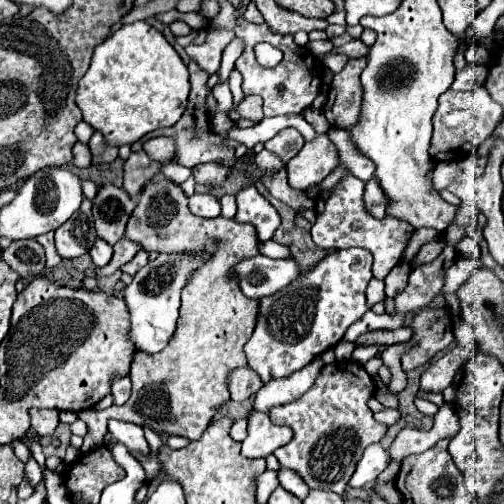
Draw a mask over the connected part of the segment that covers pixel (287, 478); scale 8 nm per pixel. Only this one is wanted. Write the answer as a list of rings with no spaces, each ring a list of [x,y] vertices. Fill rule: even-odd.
[[[280,470],[278,472],[278,480],[280,480],[282,488],[286,488],[288,492],[292,492],[300,500],[304,500],[308,496],[308,486],[304,484],[304,480],[296,472],[292,472],[292,470]]]

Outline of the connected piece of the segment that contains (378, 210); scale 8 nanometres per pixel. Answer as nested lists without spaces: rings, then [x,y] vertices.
[[[372,178],[366,184],[366,192],[364,192],[364,204],[366,210],[374,216],[374,218],[384,218],[384,208],[386,208],[386,200],[384,200],[384,192],[380,192],[380,184],[376,178]]]

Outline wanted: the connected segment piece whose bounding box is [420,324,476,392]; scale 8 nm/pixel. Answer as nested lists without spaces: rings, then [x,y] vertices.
[[[462,324],[460,328],[456,328],[454,336],[458,340],[458,346],[452,348],[440,360],[432,362],[428,370],[422,374],[422,380],[420,380],[422,392],[444,392],[452,384],[456,370],[474,354],[476,340],[474,340],[474,330],[468,324]]]

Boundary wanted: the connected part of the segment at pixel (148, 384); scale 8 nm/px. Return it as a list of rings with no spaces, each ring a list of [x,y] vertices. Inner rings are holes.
[[[162,178],[158,182],[150,182],[144,186],[140,194],[140,202],[134,208],[128,226],[126,226],[126,236],[140,244],[146,252],[174,252],[174,254],[208,254],[204,264],[196,268],[188,280],[188,286],[182,290],[182,306],[180,306],[180,318],[176,326],[176,336],[168,342],[168,348],[164,348],[160,354],[136,354],[130,366],[130,376],[132,376],[132,396],[124,406],[110,406],[106,410],[84,410],[78,416],[88,424],[88,434],[84,436],[82,444],[82,454],[90,452],[92,448],[98,448],[104,442],[104,434],[108,428],[110,418],[134,422],[142,428],[150,428],[158,434],[176,434],[184,436],[190,440],[200,440],[204,430],[208,428],[212,416],[230,400],[228,392],[228,376],[236,368],[248,366],[246,356],[242,346],[250,340],[258,312],[260,312],[260,302],[250,300],[240,292],[240,282],[232,274],[232,268],[252,256],[258,256],[260,250],[260,240],[256,234],[256,228],[252,224],[240,224],[236,220],[228,220],[224,216],[206,220],[198,218],[188,210],[188,198],[182,192],[178,184],[174,184],[168,178]]]

